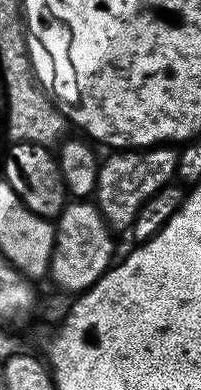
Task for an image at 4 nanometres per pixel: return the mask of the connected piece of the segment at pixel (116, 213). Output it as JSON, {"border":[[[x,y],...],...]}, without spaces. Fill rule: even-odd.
{"border":[[[148,147],[142,151],[115,151],[112,152],[111,181],[112,185],[100,183],[95,186],[93,194],[97,208],[107,220],[112,230],[130,230],[135,216],[143,209],[143,204],[150,197],[164,192],[172,180],[176,180],[179,172],[179,153],[171,147]]]}

